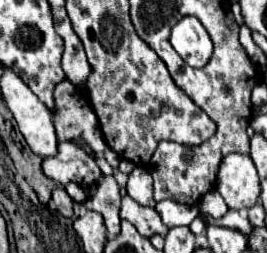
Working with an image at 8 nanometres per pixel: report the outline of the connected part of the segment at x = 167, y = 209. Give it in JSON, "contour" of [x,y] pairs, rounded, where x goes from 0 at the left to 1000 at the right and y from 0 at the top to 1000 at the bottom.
{"contour":[[[599,791],[584,806],[584,838],[607,854],[607,870],[629,901],[652,901],[652,893],[712,893],[712,877],[727,862],[742,862],[749,822],[742,814],[682,814],[652,791]]]}

